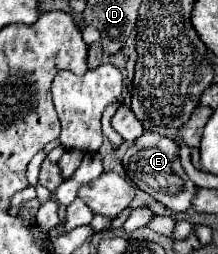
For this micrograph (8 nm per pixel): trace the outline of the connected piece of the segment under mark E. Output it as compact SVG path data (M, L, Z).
M143 133L125 153L123 157L123 167L129 175L129 179L149 193L153 199L163 203L171 211L187 211L191 207L191 201L197 193L195 183L187 177L187 173L181 167L179 161L179 145L173 139L161 137L157 133Z

